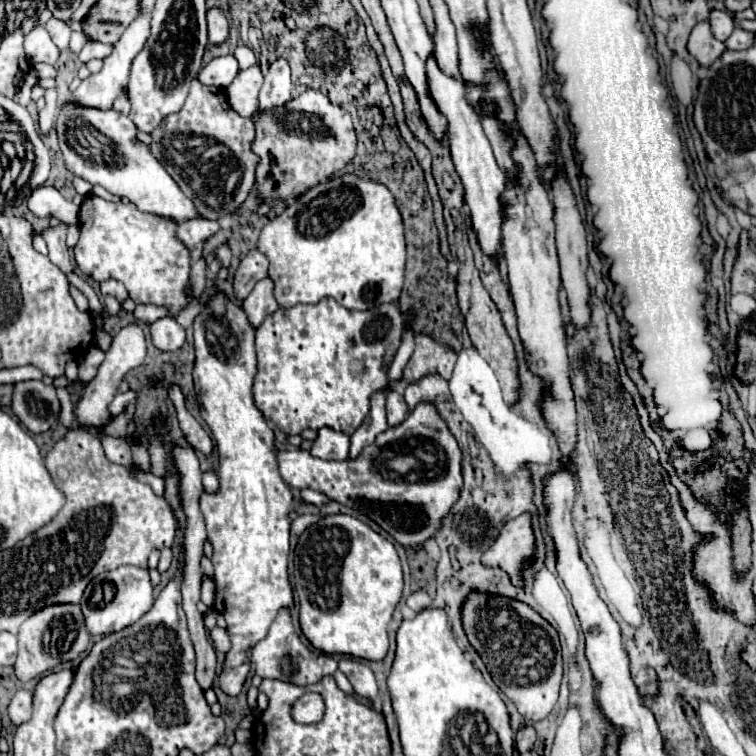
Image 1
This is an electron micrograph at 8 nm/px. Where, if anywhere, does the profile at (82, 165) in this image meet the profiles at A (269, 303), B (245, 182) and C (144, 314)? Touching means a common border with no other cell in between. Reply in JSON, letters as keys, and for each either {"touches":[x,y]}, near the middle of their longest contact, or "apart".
{"A":"apart","B":{"touches":[174,180]},"C":"apart"}

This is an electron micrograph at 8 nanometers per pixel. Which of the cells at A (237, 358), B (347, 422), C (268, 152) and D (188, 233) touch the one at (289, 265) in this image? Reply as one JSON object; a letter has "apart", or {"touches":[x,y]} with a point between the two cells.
{"A":"apart","B":{"touches":[338,303]},"C":{"touches":[315,185]},"D":"apart"}

